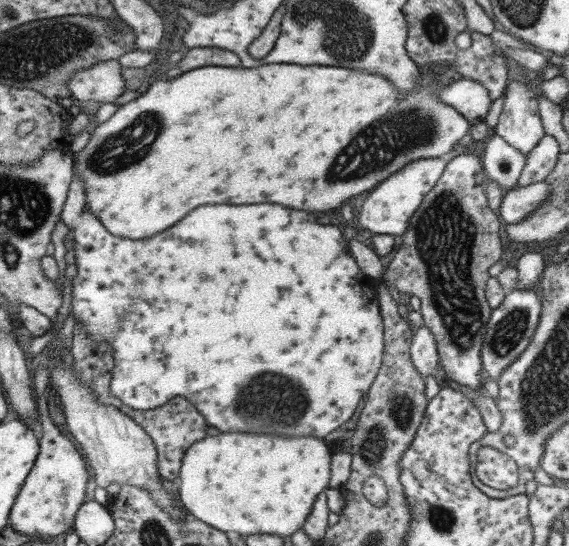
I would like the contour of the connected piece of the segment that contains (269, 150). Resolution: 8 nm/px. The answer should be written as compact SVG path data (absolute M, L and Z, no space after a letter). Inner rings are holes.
M267 64L259 68L221 68L221 66L202 66L185 72L169 80L156 80L149 85L145 92L138 94L135 99L124 99L117 104L114 114L104 122L99 123L91 133L87 143L76 152L72 160L71 175L76 174L82 182L85 210L100 219L107 233L130 240L147 239L157 232L179 222L189 210L201 204L283 204L287 208L305 210L305 212L323 212L329 208L337 208L347 202L351 196L361 194L363 190L371 190L377 182L387 178L389 174L397 172L411 160L437 158L451 152L453 145L468 133L471 124L465 120L452 106L447 106L436 92L439 85L425 86L416 91L415 86L409 92L399 94L393 90L385 78L380 74L369 74L365 70L347 70L347 68L333 68L333 66L295 66L295 64ZM389 142L399 148L401 152L411 152L411 158L389 158Z

